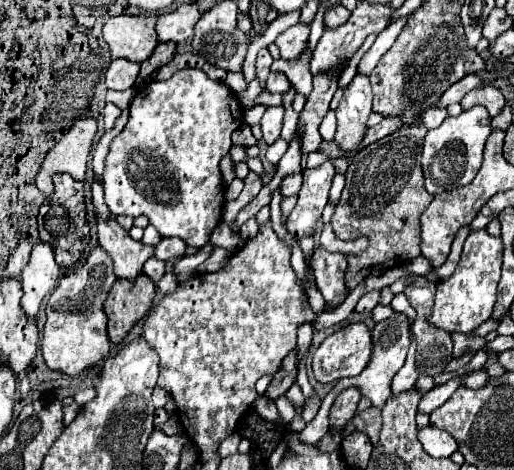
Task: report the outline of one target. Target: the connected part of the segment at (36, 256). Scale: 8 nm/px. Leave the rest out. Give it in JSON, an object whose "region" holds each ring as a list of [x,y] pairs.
{"region":[[[37,244],[31,252],[29,264],[21,272],[21,284],[23,284],[23,298],[21,308],[29,318],[37,318],[39,306],[51,290],[61,280],[61,268],[55,262],[55,252],[49,244]]]}

